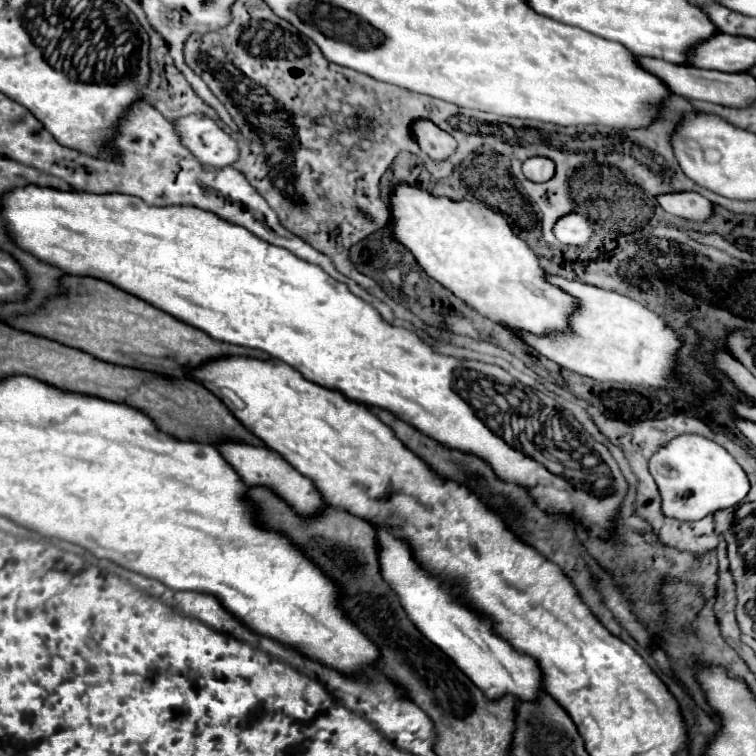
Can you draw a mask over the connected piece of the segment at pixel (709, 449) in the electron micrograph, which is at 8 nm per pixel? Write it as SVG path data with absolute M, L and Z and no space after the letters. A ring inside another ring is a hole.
M682 434L670 440L664 448L660 448L650 458L650 474L656 480L660 496L662 496L662 514L676 520L702 520L708 514L716 514L724 508L730 508L742 502L750 490L748 476L742 470L742 466L720 444L702 436L694 436L694 434Z

